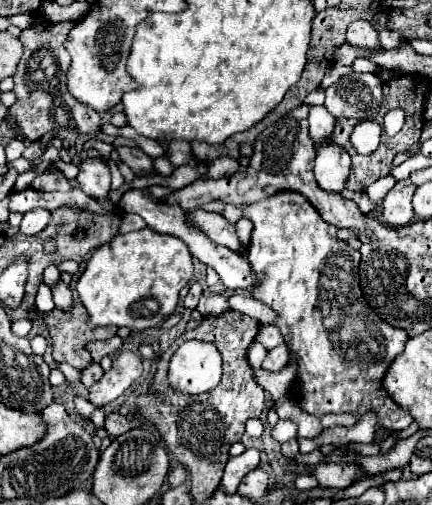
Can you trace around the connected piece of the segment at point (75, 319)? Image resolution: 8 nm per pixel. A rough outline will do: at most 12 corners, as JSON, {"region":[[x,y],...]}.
{"region":[[86,309],[44,317],[54,361],[82,371],[92,361],[84,343],[110,339],[114,325],[90,329]]}

